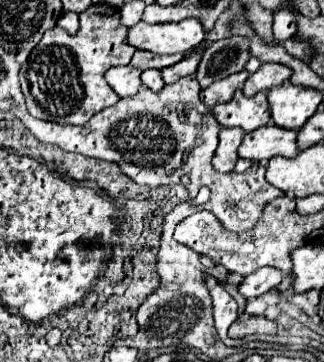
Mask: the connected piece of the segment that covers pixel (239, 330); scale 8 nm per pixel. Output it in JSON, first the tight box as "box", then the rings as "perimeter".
{"box":[228,316,276,338],"perimeter":[[[242,316],[230,326],[228,334],[230,338],[244,338],[248,334],[276,334],[276,330],[276,320],[268,320],[266,316]]]}

